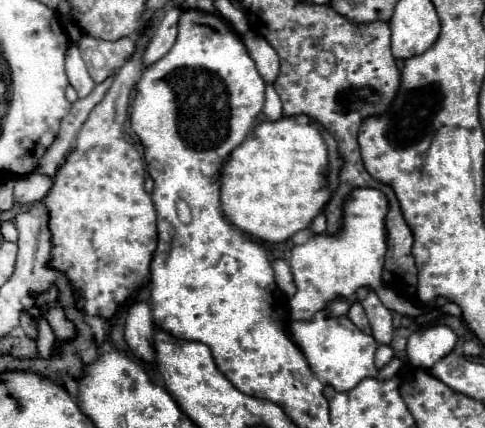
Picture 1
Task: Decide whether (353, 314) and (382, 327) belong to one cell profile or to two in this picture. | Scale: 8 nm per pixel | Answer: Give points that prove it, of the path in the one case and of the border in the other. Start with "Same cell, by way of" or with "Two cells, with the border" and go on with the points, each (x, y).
Two cells, with the border (359, 300), (360, 305), (362, 305), (364, 311), (366, 312), (366, 315), (368, 316), (368, 321), (370, 327), (372, 328), (372, 334)

